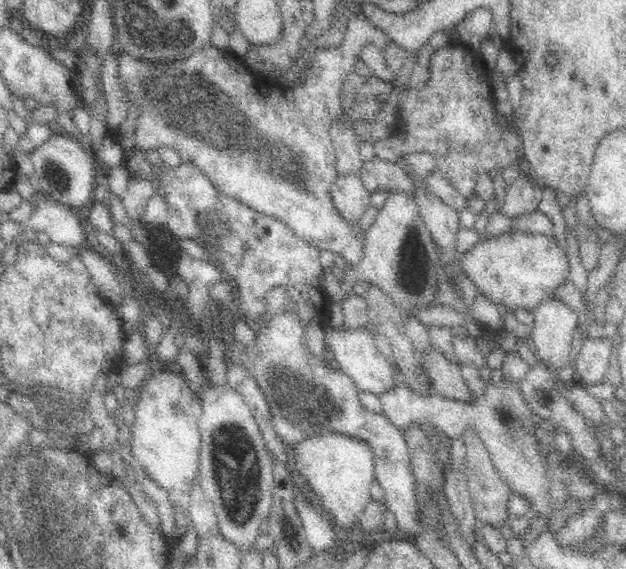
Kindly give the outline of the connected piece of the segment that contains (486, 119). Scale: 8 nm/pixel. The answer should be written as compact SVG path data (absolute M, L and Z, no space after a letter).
M448 46L436 47L434 52L431 53L431 57L429 57L429 87L427 87L427 89L423 89L423 91L418 91L417 89L407 87L407 89L403 89L400 92L398 96L397 107L394 110L394 112L396 113L396 115L394 116L394 119L396 119L394 131L396 128L397 131L394 132L393 135L391 135L389 138L386 138L383 141L375 142L373 144L373 152L375 153L375 158L379 159L380 161L385 161L386 163L402 164L402 160L405 159L407 155L413 155L413 153L427 153L428 155L431 155L433 157L436 171L441 172L443 176L449 179L454 188L467 198L470 198L471 195L475 194L475 183L477 181L477 178L479 178L481 174L489 172L493 177L493 169L495 168L503 169L508 166L522 166L521 161L519 161L520 155L518 155L518 149L519 146L521 146L521 141L520 136L518 135L518 129L516 128L516 125L514 124L511 127L511 130L506 135L505 139L502 138L502 135L498 132L498 129L496 129L496 123L494 123L496 111L494 110L494 105L492 103L492 91L490 89L489 77L487 76L487 73L484 71L484 69L481 67L480 62L480 59L475 53L465 55L463 54L462 50L460 51L459 47L452 47L451 49Z

